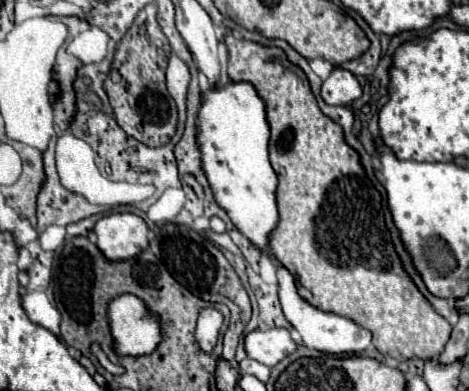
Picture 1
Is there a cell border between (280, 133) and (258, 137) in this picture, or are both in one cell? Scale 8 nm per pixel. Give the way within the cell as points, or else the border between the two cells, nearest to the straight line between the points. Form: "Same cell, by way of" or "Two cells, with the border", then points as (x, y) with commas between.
Two cells, with the border (231, 81), (252, 84), (260, 99), (263, 99), (265, 103), (265, 112), (268, 127), (270, 128), (269, 160), (278, 178), (275, 196), (279, 215)

